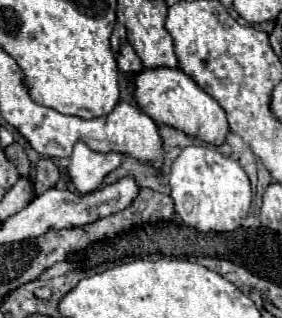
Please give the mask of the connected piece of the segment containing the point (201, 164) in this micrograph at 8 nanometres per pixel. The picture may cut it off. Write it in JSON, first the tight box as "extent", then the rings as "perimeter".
{"extent":[170,146,252,232],"perimeter":[[[186,146],[170,170],[170,196],[186,226],[200,232],[232,232],[240,226],[252,204],[250,180],[230,156],[210,146]]]}

